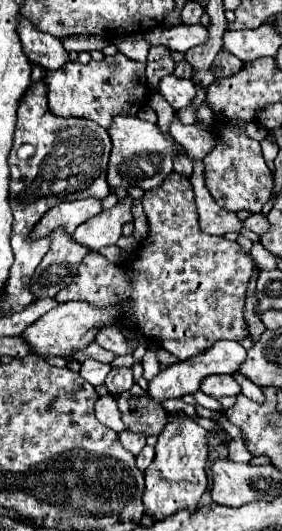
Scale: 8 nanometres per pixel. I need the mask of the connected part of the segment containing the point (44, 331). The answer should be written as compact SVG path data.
M71 301L71 303L51 309L47 315L37 319L31 327L27 327L23 331L21 337L29 345L33 355L37 355L41 359L49 359L49 357L71 359L77 351L85 349L95 339L95 333L99 331L99 327L103 327L107 323L115 323L115 319L117 319L117 311L111 311L111 309L99 311L97 307L91 307L89 303Z

